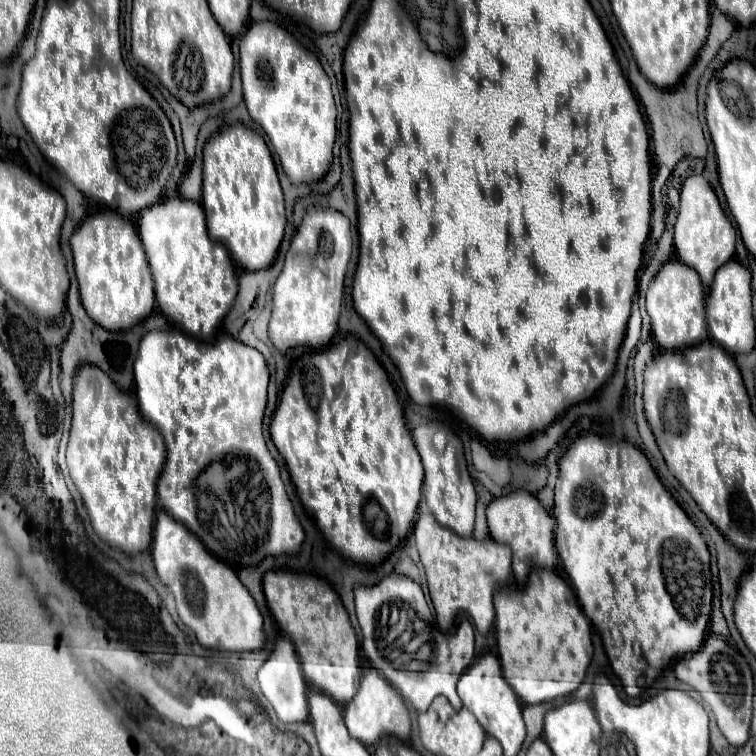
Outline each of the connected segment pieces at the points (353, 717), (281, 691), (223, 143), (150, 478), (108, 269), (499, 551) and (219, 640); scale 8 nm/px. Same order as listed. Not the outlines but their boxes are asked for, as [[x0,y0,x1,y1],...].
[[344,670,410,746],[258,638,308,722],[202,124,284,270],[66,366,166,556],[70,210,154,332],[414,510,512,634],[152,512,266,652]]

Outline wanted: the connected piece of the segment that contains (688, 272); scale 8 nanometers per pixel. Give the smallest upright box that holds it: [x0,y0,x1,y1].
[646,260,708,350]

